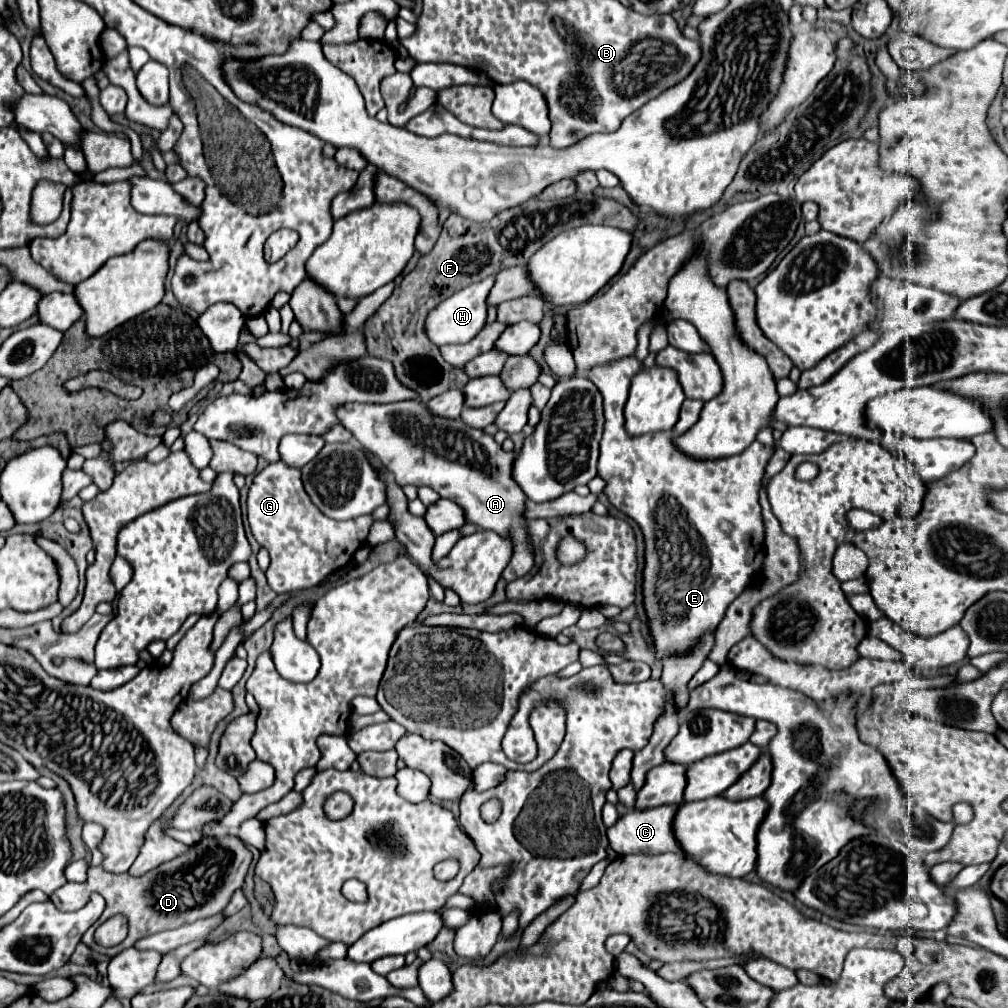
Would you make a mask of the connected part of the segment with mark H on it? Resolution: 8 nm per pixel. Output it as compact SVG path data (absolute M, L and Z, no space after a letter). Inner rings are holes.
M493 276L485 278L481 282L475 282L459 292L455 292L453 296L449 296L447 300L443 300L439 306L435 306L425 320L425 332L427 338L435 344L435 346L445 346L445 344L465 344L469 342L473 336L477 336L477 332L483 328L485 324L485 316L487 316L487 304L485 298L489 294L493 286Z

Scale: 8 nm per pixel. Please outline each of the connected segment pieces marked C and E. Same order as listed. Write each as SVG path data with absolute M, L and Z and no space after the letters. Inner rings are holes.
M659 806L651 810L629 810L625 816L617 820L615 826L607 830L607 838L611 848L617 854L663 854L663 852L679 852L675 846L675 838L671 838L671 818L679 806Z
M625 356L589 370L591 382L601 390L605 402L605 434L601 440L599 478L605 482L607 500L625 516L633 518L645 538L645 568L643 568L643 608L649 620L649 634L655 644L655 658L687 656L699 648L705 634L713 634L723 620L727 606L743 592L759 574L765 560L765 522L759 504L759 490L765 468L775 446L753 442L737 456L721 460L693 460L681 454L671 434L649 434L647 438L631 438L623 428L623 408L629 396L631 378L641 370L635 356ZM721 520L733 524L731 532L721 530Z

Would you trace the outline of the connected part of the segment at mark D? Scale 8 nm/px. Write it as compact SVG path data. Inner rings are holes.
M209 834L199 838L197 844L189 846L185 854L179 854L173 860L159 864L157 868L145 872L143 876L131 876L129 872L111 874L105 872L101 866L89 866L85 882L67 882L65 886L61 886L51 894L51 900L59 910L79 910L89 901L91 890L107 896L107 908L99 922L103 924L105 920L117 914L125 916L129 922L127 938L119 946L101 948L99 944L93 942L93 932L97 928L93 924L83 934L81 942L99 954L115 956L121 950L131 948L137 940L145 936L179 928L183 924L191 924L195 920L209 918L211 914L221 912L229 904L231 894L243 886L251 860L253 860L251 850L241 842L241 838L233 834L221 834L221 836Z

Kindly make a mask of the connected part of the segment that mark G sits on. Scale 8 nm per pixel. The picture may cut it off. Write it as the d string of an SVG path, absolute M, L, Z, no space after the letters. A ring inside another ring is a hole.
M283 462L269 464L253 478L247 498L247 514L255 540L267 548L271 556L267 582L277 594L315 588L325 576L349 564L373 524L371 516L359 516L345 522L327 518L307 498L301 484L301 470L289 468Z

